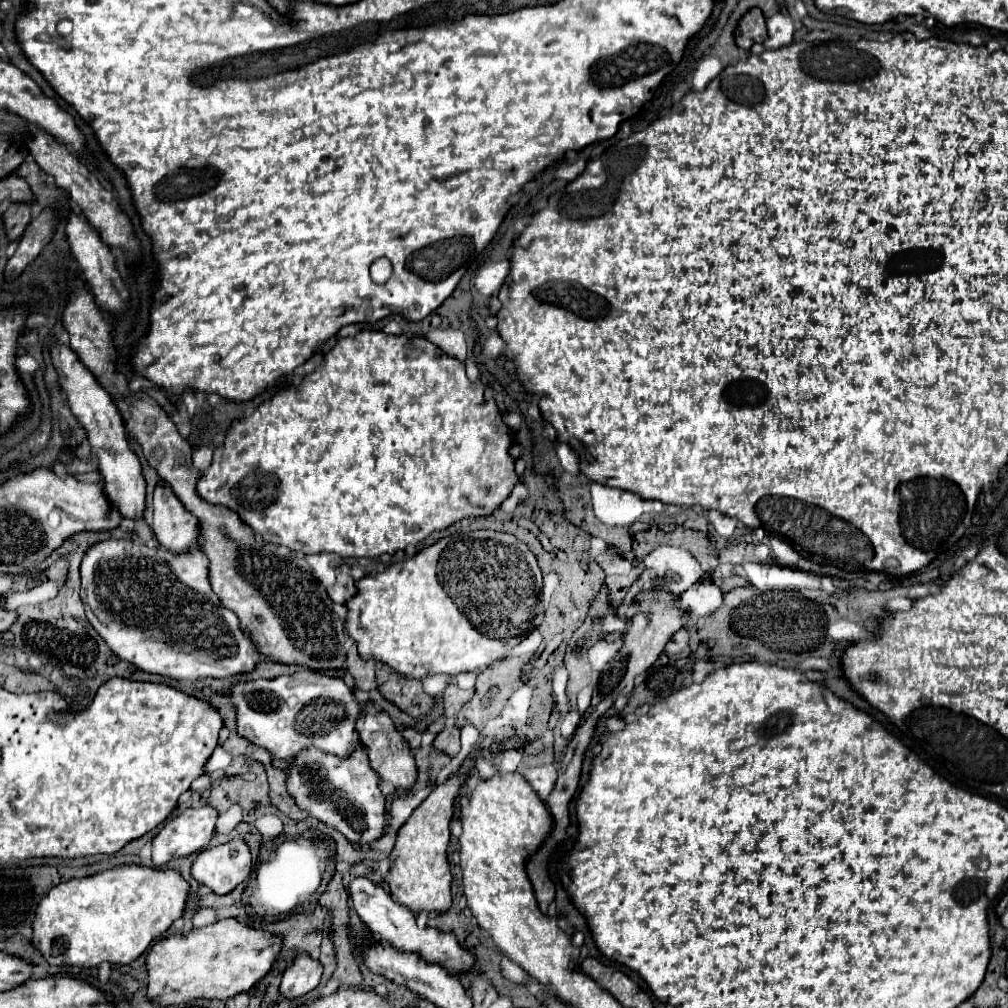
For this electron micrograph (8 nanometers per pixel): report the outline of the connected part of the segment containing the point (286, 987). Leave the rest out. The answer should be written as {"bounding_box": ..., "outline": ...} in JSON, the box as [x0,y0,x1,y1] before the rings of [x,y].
{"bounding_box":[281,953,323,999],"outline":[[[299,953],[295,957],[293,965],[283,973],[281,995],[285,999],[301,997],[319,985],[321,975],[323,975],[321,963],[313,957],[309,957],[307,953]]]}

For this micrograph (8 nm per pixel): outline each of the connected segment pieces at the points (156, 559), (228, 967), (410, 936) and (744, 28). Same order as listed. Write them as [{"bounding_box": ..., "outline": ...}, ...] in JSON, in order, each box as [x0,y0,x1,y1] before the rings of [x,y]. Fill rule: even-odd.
[{"bounding_box":[81,539,263,681],"outline":[[[127,539],[101,541],[93,545],[81,561],[81,599],[85,615],[119,659],[125,659],[147,673],[157,673],[177,681],[197,681],[205,677],[225,679],[249,673],[261,663],[263,655],[241,631],[235,613],[225,609],[211,591],[207,563],[207,557],[193,549],[175,555]]]},{"bounding_box":[147,919,283,1005],"outline":[[[221,919],[189,933],[157,941],[147,955],[149,999],[157,1005],[183,1005],[193,999],[229,999],[263,979],[283,949],[283,937],[255,929],[239,919]]]},{"bounding_box":[349,877,475,975],"outline":[[[359,877],[359,879],[353,879],[349,891],[351,891],[351,901],[355,911],[381,941],[395,945],[395,949],[407,949],[409,953],[419,953],[423,961],[435,961],[443,969],[447,969],[451,975],[463,973],[465,969],[471,969],[475,965],[475,955],[463,949],[453,933],[443,933],[435,927],[419,929],[415,923],[415,915],[405,905],[399,905],[385,887],[375,885],[371,879]]]},{"bounding_box":[735,9,767,49],"outline":[[[751,9],[739,21],[737,31],[735,31],[735,41],[737,41],[739,47],[741,47],[741,43],[745,43],[747,49],[749,49],[753,43],[763,41],[765,37],[767,37],[767,27],[765,27],[763,11],[761,9]],[[741,35],[743,35],[743,39],[741,39]]]}]

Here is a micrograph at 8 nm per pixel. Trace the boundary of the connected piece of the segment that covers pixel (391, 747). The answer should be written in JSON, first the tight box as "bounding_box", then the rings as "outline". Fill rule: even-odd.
{"bounding_box":[355,703,417,789],"outline":[[[367,703],[363,709],[363,715],[357,719],[355,727],[357,727],[357,733],[359,733],[363,747],[367,749],[371,767],[377,771],[377,775],[383,781],[391,783],[395,789],[411,789],[411,785],[415,785],[415,781],[417,781],[415,757],[413,757],[413,751],[409,749],[409,743],[395,729],[389,715],[385,711],[377,711],[373,703]]]}

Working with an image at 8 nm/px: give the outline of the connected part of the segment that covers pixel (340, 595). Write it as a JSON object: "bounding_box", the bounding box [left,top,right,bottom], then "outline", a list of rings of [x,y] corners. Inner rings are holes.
{"bounding_box":[329,565,357,605],"outline":[[[341,565],[335,571],[337,571],[337,583],[329,589],[329,597],[335,603],[345,605],[345,601],[353,599],[353,595],[357,593],[357,581],[349,575],[349,567],[347,565]]]}

